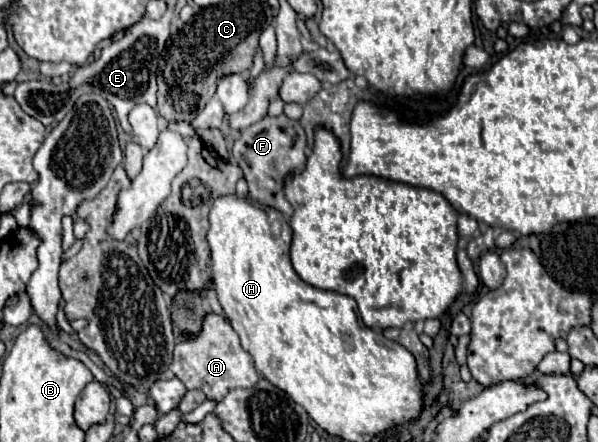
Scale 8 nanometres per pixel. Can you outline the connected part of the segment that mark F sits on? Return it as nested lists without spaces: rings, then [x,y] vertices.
[[[266,116],[254,126],[240,132],[238,140],[232,146],[232,156],[244,172],[248,182],[248,192],[260,204],[274,206],[286,218],[292,216],[292,206],[284,196],[284,182],[288,176],[296,176],[304,170],[306,164],[306,132],[298,120],[280,116]]]

